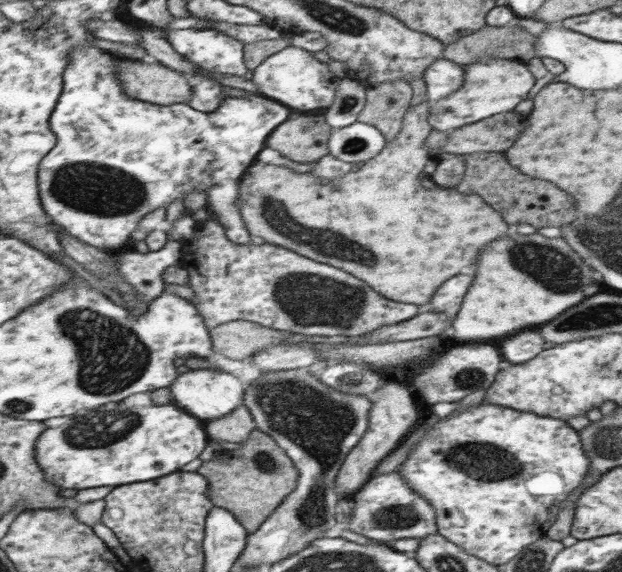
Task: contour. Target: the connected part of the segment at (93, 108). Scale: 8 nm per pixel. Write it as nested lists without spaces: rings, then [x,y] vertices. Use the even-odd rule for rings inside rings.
[[[77,46],[69,52],[69,62],[65,71],[63,71],[63,93],[61,93],[60,104],[57,105],[57,113],[53,113],[53,131],[57,134],[57,145],[55,149],[43,161],[40,163],[39,181],[40,181],[40,194],[42,199],[42,205],[48,213],[48,215],[61,227],[65,227],[65,233],[71,235],[71,237],[77,237],[81,239],[83,243],[91,245],[100,251],[109,253],[121,253],[132,248],[132,235],[133,231],[137,229],[137,225],[145,219],[145,215],[153,213],[155,209],[161,209],[161,207],[169,207],[173,203],[173,199],[183,199],[187,197],[189,193],[193,191],[203,191],[205,193],[205,207],[206,211],[217,217],[217,221],[224,226],[224,231],[229,241],[236,242],[237,245],[249,245],[251,239],[249,239],[248,229],[245,228],[243,220],[239,215],[240,211],[237,208],[236,200],[239,196],[239,179],[241,175],[245,175],[247,167],[253,163],[257,151],[261,149],[263,145],[263,139],[279,127],[281,123],[284,123],[289,117],[287,107],[273,101],[268,98],[265,99],[259,95],[248,95],[249,99],[243,99],[243,97],[228,97],[226,96],[222,103],[211,113],[201,113],[188,107],[186,103],[173,103],[171,106],[163,106],[148,103],[147,101],[141,101],[137,99],[129,99],[129,95],[123,91],[123,83],[119,83],[119,75],[117,66],[113,61],[117,60],[114,56],[111,56],[108,52],[103,51],[97,47]]]

